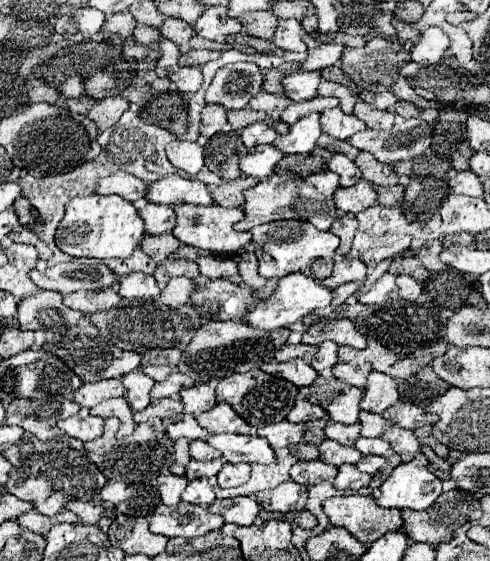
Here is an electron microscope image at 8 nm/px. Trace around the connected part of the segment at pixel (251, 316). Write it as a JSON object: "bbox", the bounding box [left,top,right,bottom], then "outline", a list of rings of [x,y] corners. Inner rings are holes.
{"bbox":[248,273,334,331],"outline":[[[292,273],[288,277],[282,277],[274,295],[270,299],[266,299],[264,305],[258,305],[258,307],[252,307],[248,311],[248,323],[258,327],[258,329],[266,329],[266,331],[272,331],[272,329],[278,329],[278,327],[288,327],[292,325],[298,317],[304,317],[316,309],[326,309],[334,299],[334,293],[330,289],[326,289],[322,285],[322,281],[318,279],[312,279],[304,273]]]}

